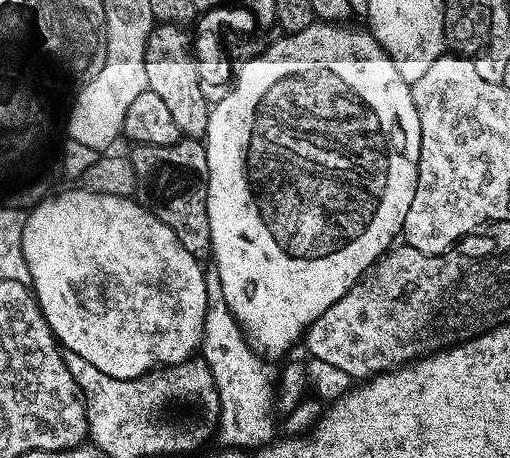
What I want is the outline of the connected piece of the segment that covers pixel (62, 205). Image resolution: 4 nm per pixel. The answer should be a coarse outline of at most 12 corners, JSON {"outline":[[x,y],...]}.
{"outline":[[139,200],[27,210],[57,342],[134,379],[201,348],[206,279]]}

